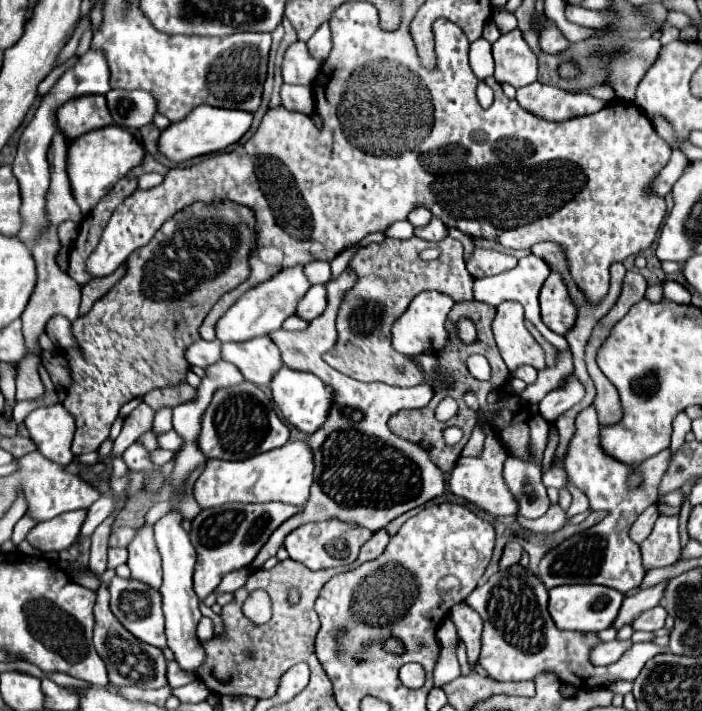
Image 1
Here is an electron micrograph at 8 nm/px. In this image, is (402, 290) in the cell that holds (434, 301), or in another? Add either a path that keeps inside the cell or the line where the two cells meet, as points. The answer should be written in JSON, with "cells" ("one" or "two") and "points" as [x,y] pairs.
{"cells":"two","points":[[392,345],[391,327],[407,310],[409,303],[419,293],[426,290],[437,290],[447,294],[456,302]]}

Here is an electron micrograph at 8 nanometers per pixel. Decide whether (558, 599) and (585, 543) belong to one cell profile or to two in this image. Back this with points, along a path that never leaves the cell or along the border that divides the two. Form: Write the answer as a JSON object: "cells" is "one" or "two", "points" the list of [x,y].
{"cells":"two","points":[[548,590],[553,589],[553,587],[570,584],[597,584],[616,589],[624,596]]}

